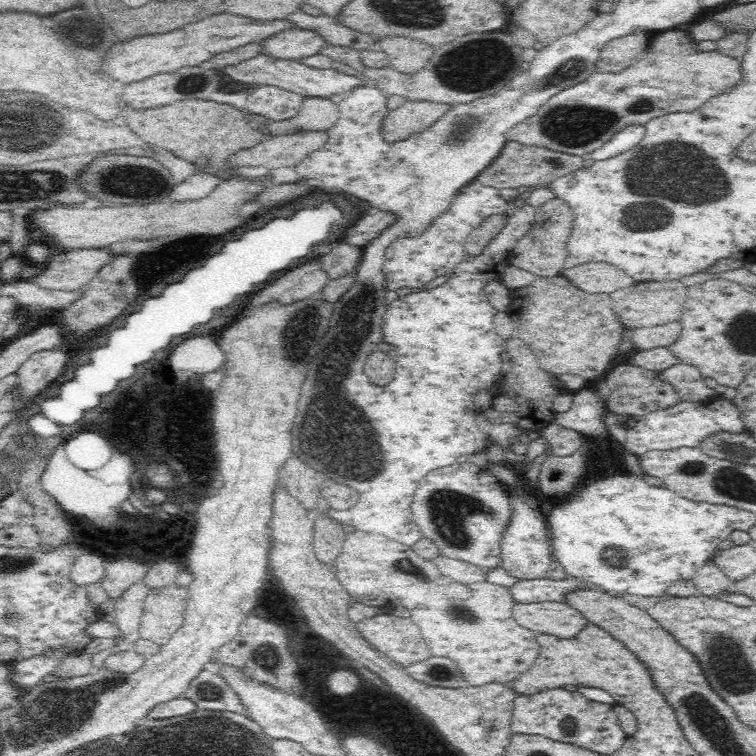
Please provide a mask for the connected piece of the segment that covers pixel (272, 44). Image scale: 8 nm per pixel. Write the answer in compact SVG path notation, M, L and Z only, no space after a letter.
M297 26L283 29L264 39L264 52L281 59L301 59L316 54L324 46L324 40L314 30Z

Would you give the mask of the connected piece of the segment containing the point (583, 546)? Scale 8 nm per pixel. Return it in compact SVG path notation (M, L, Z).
M630 470L582 486L568 500L554 504L545 522L553 561L562 564L568 578L580 578L604 592L662 598L674 582L694 578L696 568L712 556L716 542L723 542L734 529L747 531L754 526L754 515L730 506L682 499L664 487L648 486L640 472Z

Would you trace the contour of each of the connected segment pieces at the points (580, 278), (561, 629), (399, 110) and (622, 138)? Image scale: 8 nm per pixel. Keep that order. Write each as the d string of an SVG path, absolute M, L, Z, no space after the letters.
M590 262L574 268L564 268L559 275L567 278L570 284L580 290L584 290L584 286L592 288L592 293L609 294L634 283L632 277L605 262Z
M513 602L510 614L524 630L562 638L575 636L586 624L586 619L566 602Z
M406 102L386 112L381 132L386 134L388 140L402 140L418 130L427 130L451 107L449 104L440 104L440 102Z
M643 125L625 126L618 132L614 132L600 148L590 152L590 158L596 161L604 161L608 158L620 156L620 154L635 148L641 142L644 133Z

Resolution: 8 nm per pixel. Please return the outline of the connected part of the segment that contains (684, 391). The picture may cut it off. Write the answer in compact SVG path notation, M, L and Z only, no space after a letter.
M680 362L663 370L661 376L672 384L678 400L699 401L716 395L713 388L704 385L704 377L694 366Z

